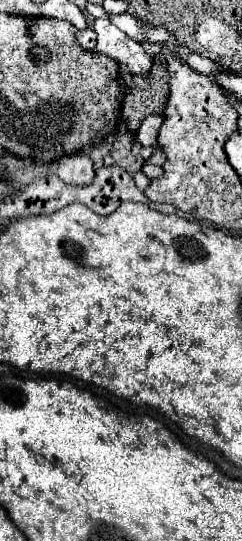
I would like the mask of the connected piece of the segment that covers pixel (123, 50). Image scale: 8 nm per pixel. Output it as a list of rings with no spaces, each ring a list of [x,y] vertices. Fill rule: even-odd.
[[[108,17],[94,19],[92,29],[98,35],[98,45],[96,45],[98,53],[112,57],[120,67],[128,69],[132,75],[148,77],[152,59],[138,41],[122,33]]]

